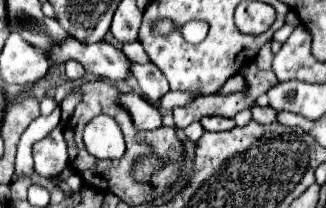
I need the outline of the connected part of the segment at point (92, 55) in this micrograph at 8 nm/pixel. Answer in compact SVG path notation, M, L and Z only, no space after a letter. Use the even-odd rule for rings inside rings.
M68 38L68 44L60 44L60 48L52 50L52 60L66 62L68 58L76 58L82 62L86 72L94 76L104 76L110 82L126 80L130 74L130 60L128 56L108 44L108 42L96 42L96 44L80 44L74 38Z

